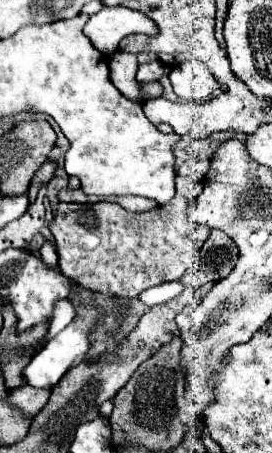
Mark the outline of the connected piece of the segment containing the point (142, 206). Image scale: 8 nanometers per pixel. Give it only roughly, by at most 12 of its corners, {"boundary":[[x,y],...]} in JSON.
{"boundary":[[110,197],[126,211],[150,211],[156,201],[146,197]]}

